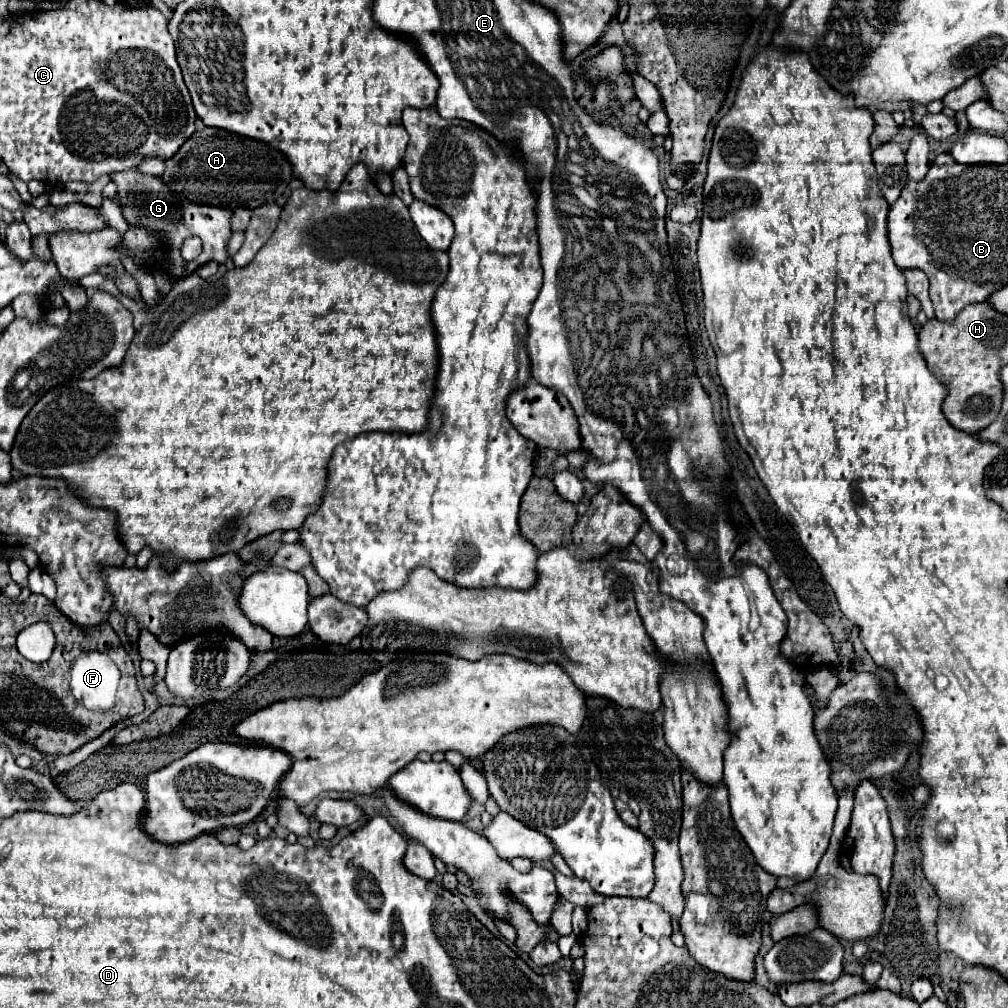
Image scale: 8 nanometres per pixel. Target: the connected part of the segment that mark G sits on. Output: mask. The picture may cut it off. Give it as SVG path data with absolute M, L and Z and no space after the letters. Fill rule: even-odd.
M139 169L123 171L123 173L113 173L111 181L117 183L117 201L123 209L123 217L131 227L143 227L147 231L157 231L163 235L163 245L165 245L165 257L157 257L157 261L169 261L167 273L173 279L183 279L191 275L197 267L205 265L207 261L217 261L223 263L227 261L225 245L231 237L231 211L203 205L203 203L191 203L189 199L179 199L159 177L155 175L145 175ZM197 235L203 241L203 251L197 259L185 261L179 253L179 247L185 237Z

